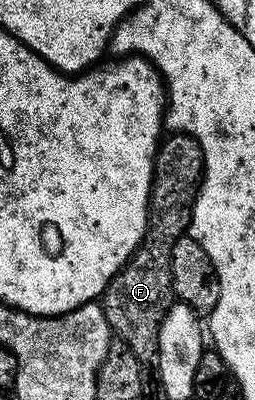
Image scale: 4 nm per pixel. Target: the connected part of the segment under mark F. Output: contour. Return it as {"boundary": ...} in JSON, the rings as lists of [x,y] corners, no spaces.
{"boundary":[[[183,132],[167,135],[158,145],[158,153],[154,155],[154,181],[150,187],[150,223],[146,225],[146,233],[138,245],[134,255],[117,274],[110,279],[110,285],[100,297],[104,314],[110,323],[110,331],[121,343],[136,346],[139,361],[153,361],[158,355],[158,335],[160,326],[166,322],[166,311],[175,299],[172,286],[172,246],[180,237],[187,235],[190,227],[190,215],[198,197],[198,187],[202,184],[202,151],[200,142]]]}

